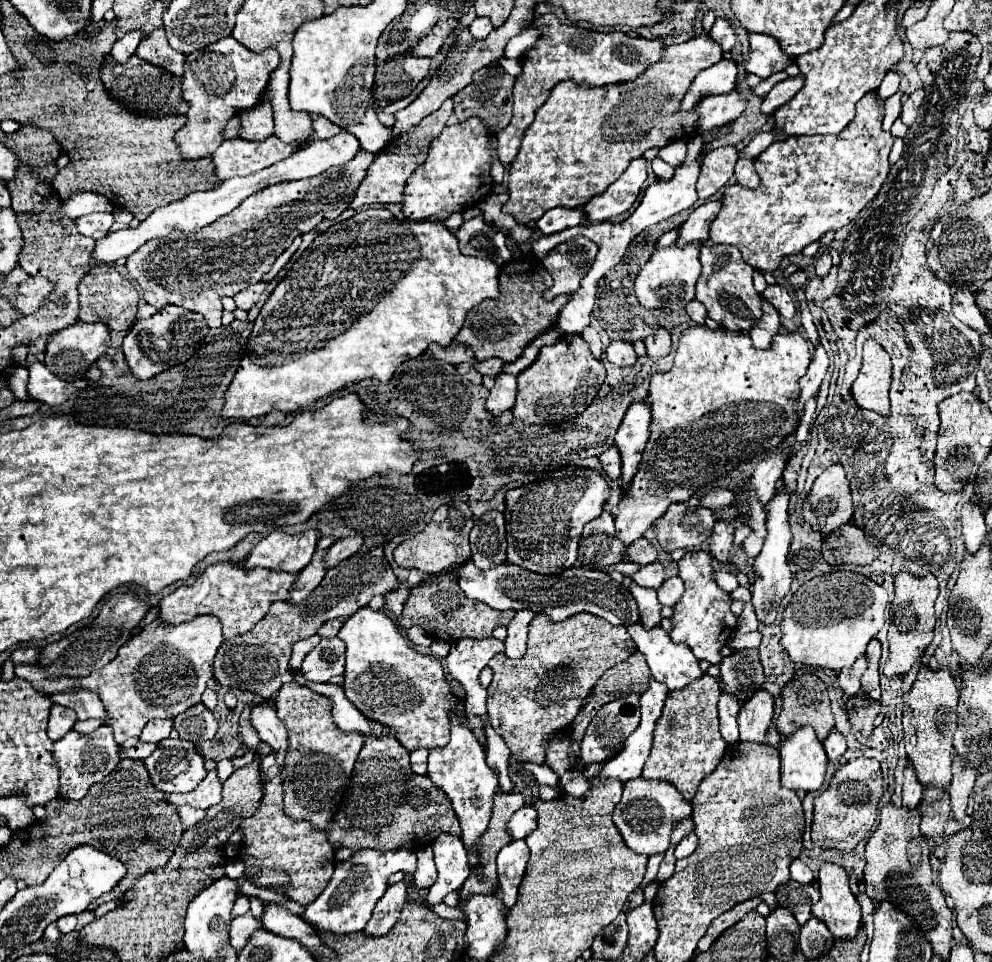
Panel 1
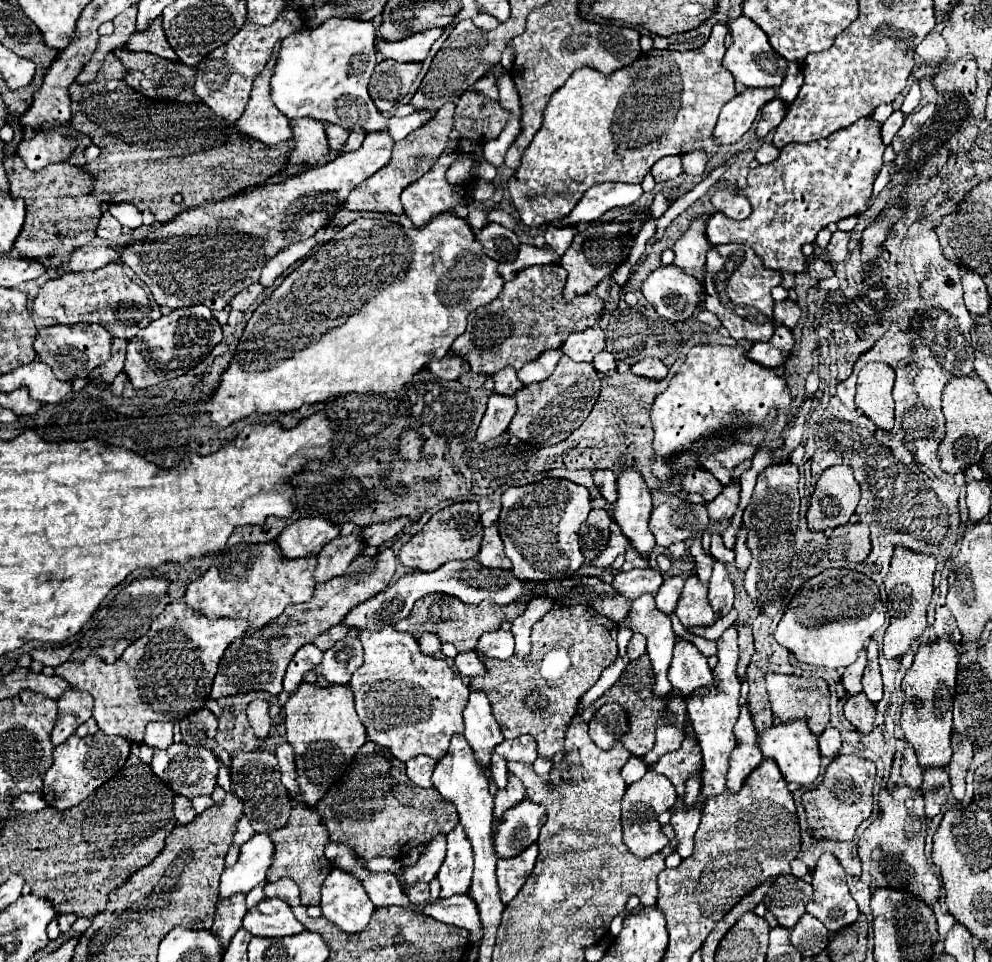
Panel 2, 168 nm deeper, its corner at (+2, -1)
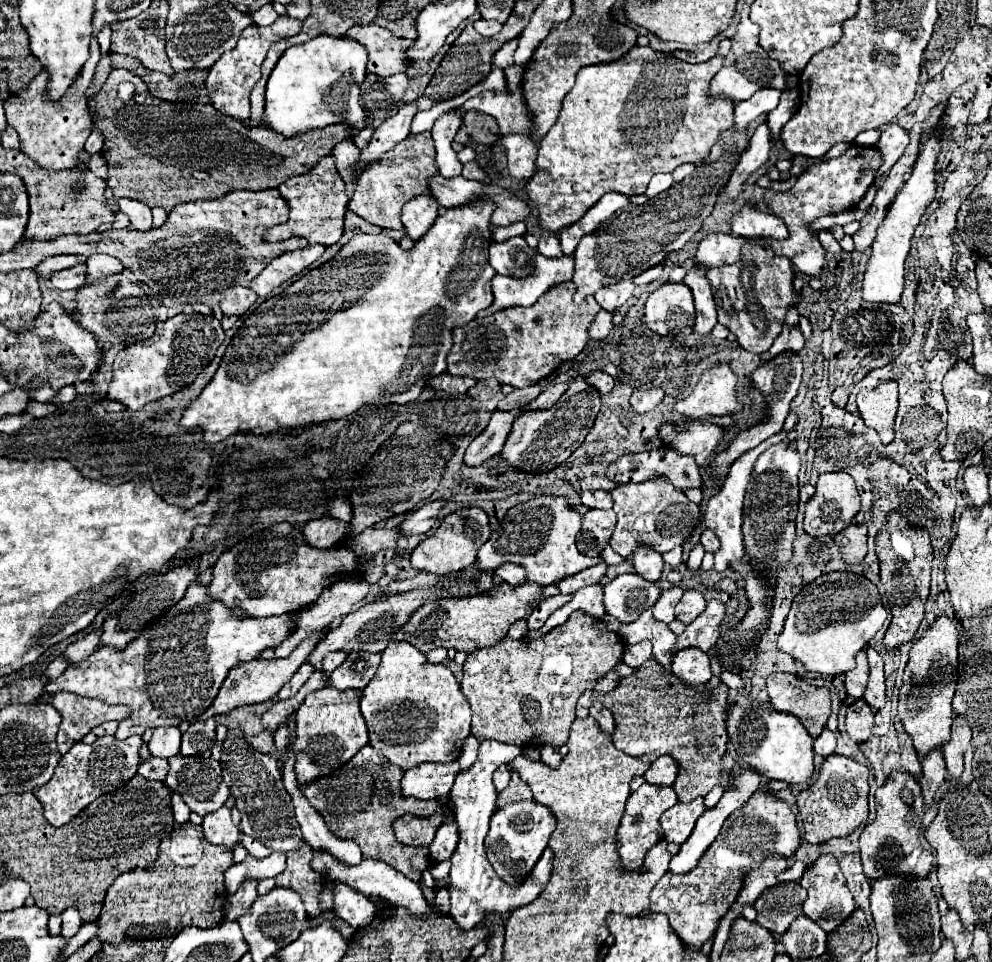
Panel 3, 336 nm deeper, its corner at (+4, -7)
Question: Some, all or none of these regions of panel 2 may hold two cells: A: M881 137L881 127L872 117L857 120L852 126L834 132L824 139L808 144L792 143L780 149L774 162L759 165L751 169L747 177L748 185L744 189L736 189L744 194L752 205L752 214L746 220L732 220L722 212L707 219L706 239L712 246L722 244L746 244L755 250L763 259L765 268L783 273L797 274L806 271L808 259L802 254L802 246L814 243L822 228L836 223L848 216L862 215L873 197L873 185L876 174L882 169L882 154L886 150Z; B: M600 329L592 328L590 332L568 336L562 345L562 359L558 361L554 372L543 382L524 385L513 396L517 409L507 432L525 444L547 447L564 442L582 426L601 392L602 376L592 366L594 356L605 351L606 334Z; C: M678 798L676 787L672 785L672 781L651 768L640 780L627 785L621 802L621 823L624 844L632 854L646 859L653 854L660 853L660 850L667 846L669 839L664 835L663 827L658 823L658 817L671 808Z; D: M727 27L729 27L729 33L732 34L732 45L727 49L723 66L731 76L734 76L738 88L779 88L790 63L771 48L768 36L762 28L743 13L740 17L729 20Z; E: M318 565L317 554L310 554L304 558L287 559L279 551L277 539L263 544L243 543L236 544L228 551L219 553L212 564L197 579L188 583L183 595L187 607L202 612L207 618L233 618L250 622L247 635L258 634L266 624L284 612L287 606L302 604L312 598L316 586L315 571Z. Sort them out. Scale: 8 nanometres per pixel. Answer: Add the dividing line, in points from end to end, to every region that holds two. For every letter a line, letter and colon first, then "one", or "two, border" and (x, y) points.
A: one
B: two, border (563, 355), (568, 355), (576, 361), (588, 361), (591, 363)
C: one
D: one
E: one

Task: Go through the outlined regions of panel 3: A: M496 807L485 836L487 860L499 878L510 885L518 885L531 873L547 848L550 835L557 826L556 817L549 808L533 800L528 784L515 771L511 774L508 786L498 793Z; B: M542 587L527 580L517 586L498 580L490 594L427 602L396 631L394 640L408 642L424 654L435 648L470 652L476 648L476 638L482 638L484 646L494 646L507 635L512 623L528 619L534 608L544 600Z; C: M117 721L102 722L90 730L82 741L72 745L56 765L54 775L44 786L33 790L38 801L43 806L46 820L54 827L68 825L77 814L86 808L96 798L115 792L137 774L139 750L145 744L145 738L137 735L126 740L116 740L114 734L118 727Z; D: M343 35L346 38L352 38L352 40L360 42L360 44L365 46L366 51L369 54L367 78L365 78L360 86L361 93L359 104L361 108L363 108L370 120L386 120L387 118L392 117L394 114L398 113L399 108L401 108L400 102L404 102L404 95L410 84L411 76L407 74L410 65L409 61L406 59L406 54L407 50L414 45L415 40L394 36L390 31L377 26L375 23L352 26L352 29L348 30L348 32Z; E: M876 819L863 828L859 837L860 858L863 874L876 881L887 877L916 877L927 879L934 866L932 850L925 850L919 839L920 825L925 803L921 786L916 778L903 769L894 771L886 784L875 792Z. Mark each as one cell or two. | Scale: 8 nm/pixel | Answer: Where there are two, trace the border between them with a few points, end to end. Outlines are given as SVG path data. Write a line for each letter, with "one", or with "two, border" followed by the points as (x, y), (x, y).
A: two, border (532, 800), (515, 801), (497, 808)
B: one
C: two, border (112, 735), (106, 734), (98, 737), (91, 743), (81, 741)
D: two, border (367, 73), (373, 72), (381, 76), (398, 72), (406, 73)
E: one

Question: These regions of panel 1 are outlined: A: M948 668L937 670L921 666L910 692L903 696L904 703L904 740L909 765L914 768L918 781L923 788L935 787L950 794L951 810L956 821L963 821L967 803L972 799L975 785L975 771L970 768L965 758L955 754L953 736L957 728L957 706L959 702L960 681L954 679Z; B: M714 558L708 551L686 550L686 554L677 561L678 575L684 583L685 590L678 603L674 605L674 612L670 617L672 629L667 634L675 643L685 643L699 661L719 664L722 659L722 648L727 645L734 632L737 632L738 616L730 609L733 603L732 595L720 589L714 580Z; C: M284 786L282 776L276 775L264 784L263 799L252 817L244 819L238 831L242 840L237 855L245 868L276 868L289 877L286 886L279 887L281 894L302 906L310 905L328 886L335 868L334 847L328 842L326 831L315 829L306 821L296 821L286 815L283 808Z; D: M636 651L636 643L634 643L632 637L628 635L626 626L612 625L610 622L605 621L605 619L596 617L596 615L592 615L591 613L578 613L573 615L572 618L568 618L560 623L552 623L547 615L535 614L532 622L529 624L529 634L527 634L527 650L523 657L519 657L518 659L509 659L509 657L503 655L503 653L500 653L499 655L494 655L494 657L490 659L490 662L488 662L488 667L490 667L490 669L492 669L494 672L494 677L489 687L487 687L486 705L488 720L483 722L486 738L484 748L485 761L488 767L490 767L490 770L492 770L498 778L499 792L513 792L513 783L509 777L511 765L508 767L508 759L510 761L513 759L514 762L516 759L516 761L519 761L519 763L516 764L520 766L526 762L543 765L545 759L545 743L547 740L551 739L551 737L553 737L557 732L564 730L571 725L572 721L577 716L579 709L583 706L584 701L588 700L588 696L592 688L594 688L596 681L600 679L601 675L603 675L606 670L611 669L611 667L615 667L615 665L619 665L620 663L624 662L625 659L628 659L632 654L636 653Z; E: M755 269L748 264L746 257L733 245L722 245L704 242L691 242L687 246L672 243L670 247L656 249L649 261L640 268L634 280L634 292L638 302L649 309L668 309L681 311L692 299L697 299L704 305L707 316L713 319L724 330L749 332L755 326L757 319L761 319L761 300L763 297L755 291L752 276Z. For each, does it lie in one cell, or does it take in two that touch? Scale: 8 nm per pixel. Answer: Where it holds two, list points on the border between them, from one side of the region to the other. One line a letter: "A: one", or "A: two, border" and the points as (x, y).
A: two, border (956, 755), (951, 762), (950, 771), (952, 775), (947, 790)
B: one
C: one
D: two, border (489, 719), (491, 726), (502, 737), (512, 758)
E: two, border (702, 242), (698, 255), (701, 271), (694, 286), (695, 297)

